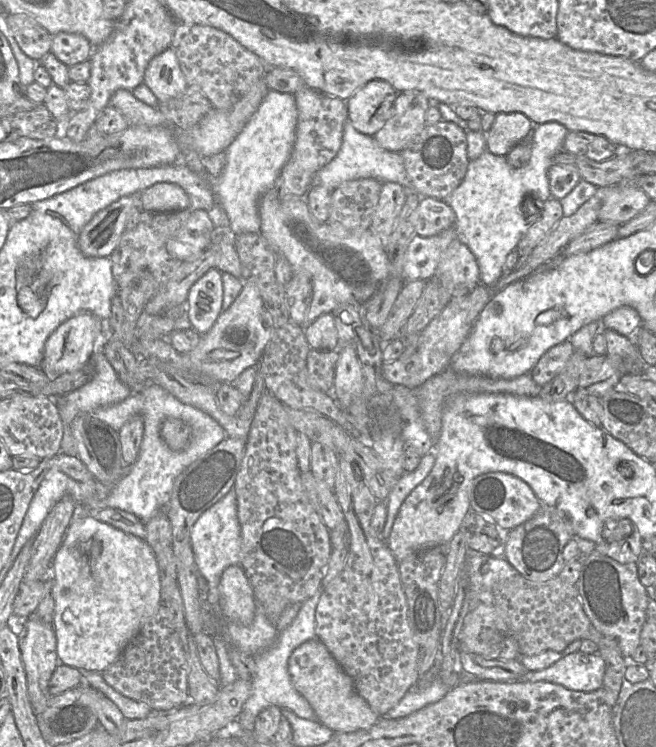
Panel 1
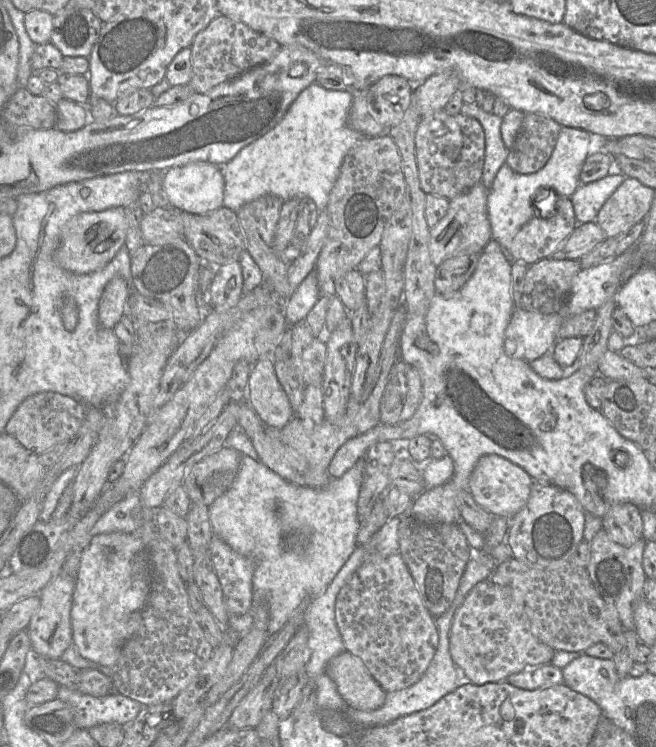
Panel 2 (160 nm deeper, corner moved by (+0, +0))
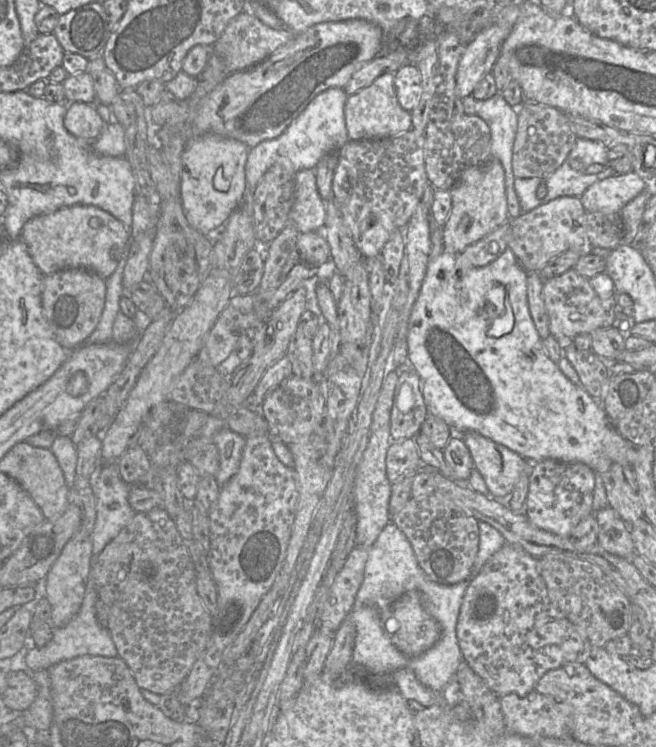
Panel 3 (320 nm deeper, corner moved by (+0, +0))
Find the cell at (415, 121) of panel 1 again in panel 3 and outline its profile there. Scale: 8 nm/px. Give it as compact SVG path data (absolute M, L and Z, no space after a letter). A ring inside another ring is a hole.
M493 24L475 36L459 61L455 88L458 97L471 96L477 83L491 73L511 30L512 27L503 28Z

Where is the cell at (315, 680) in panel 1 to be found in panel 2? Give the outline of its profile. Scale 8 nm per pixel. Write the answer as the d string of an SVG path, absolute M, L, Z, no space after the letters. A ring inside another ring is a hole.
M342 652L332 658L325 673L333 680L338 693L350 709L374 711L382 707L386 701L387 693L372 677L363 661L349 652Z

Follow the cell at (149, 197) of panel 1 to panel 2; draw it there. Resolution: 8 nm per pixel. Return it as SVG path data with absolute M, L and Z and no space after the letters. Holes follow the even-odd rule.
M196 162L166 170L162 184L171 208L192 214L206 214L223 207L224 178L221 167Z

